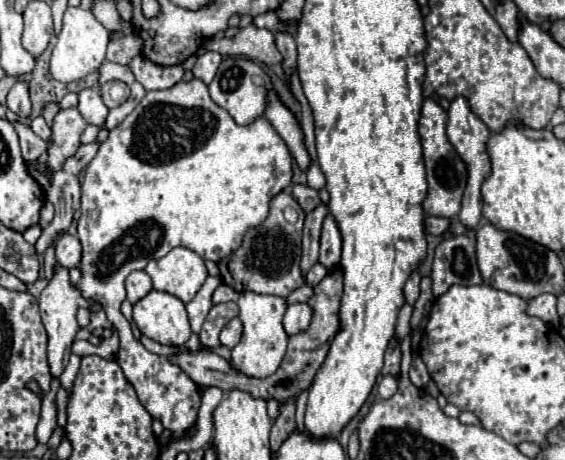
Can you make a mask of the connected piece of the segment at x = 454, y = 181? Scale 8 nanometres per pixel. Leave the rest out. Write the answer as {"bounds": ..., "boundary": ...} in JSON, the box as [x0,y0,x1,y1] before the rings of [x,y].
{"bounds":[419,98,467,218],"boundary":[[[427,98],[423,102],[423,110],[419,118],[419,136],[423,144],[423,158],[425,158],[427,182],[429,182],[429,192],[423,202],[423,210],[429,216],[451,218],[457,216],[461,210],[461,198],[467,184],[467,168],[463,160],[457,156],[455,148],[449,144],[445,136],[445,126],[447,126],[447,112],[433,98]]]}

